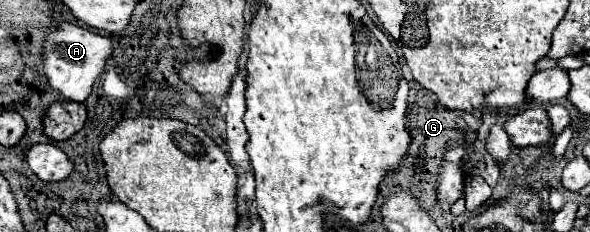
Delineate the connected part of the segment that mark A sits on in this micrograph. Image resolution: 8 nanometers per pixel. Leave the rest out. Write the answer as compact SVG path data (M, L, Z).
M62 23L42 39L42 45L40 45L42 75L46 77L46 83L66 99L84 103L92 91L96 77L104 73L104 65L110 55L112 55L110 37L94 33L92 29L86 29L80 25Z

